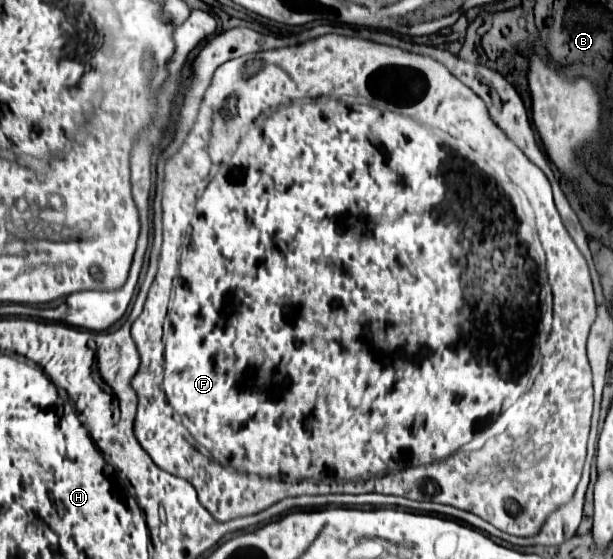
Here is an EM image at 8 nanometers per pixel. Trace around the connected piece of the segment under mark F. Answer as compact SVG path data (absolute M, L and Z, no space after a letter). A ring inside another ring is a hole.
M322 35L322 37L316 37L316 39L310 39L310 41L306 41L306 43L302 43L302 45L292 45L292 47L282 47L282 49L268 49L268 51L258 51L258 53L250 53L250 55L244 55L244 57L238 57L238 58L236 58L236 59L232 59L232 61L228 61L228 63L224 63L224 65L220 65L220 67L218 67L218 69L216 69L216 73L214 73L214 79L212 79L212 85L210 85L210 89L208 89L208 91L206 91L206 97L204 97L204 99L203 99L203 101L202 101L202 103L201 103L201 106L200 106L200 109L199 109L199 112L198 112L198 116L197 116L197 120L196 120L196 123L195 123L195 125L194 125L194 126L193 126L193 128L192 128L192 131L190 131L190 135L188 135L188 137L186 137L186 141L184 141L184 145L182 145L182 149L180 149L180 151L178 151L178 153L176 153L176 155L174 155L174 157L170 157L170 159L168 159L168 163L166 163L166 177L164 177L164 197L162 197L162 210L163 210L163 217L162 217L162 220L163 220L163 242L162 242L162 247L161 247L161 253L160 253L160 256L159 256L159 261L158 261L158 271L157 271L157 274L156 274L156 279L154 279L154 281L153 281L153 283L152 283L152 285L151 285L151 287L150 287L150 293L148 293L148 295L147 295L147 299L146 299L146 305L144 305L144 311L142 311L142 315L140 315L140 317L138 317L138 319L136 319L136 321L134 321L134 325L132 325L132 337L134 337L134 341L136 341L136 347L138 347L138 351L140 351L140 359L142 359L142 365L140 365L140 371L138 371L138 373L136 373L136 375L134 375L134 379L132 379L132 387L134 387L134 389L136 389L136 393L138 393L138 399L140 399L140 403L138 403L138 415L136 415L136 423L134 423L134 433L136 433L136 439L138 439L138 441L140 441L140 445L142 445L142 447L144 447L144 451L146 451L146 453L148 453L148 455L150 455L150 457L152 457L152 461L154 461L154 463L156 463L156 465L158 465L158 467L160 467L160 469L164 469L164 471L168 471L168 473L172 473L172 475L176 475L176 477L182 477L182 479L186 479L186 481L190 481L190 483L192 483L192 487L194 487L194 489L196 489L196 493L198 493L198 499L200 499L200 503L202 503L202 505L204 505L204 507L206 507L206 509L208 509L208 511L210 511L210 515L214 515L214 517L216 517L216 519L218 519L218 521L230 521L230 519L234 519L234 517L244 517L244 515L254 515L254 513L258 513L258 511L262 511L262 509L266 509L266 507L270 507L270 505L274 505L274 503L276 503L276 501L280 501L280 499L286 499L286 497L296 497L296 496L300 496L300 495L320 495L320 493L370 493L370 491L376 491L376 493L386 493L386 495L402 495L402 497L408 497L408 499L414 499L414 501L432 501L432 503L444 503L444 505L452 505L452 507L456 507L456 509L462 509L462 511L470 511L470 513L474 513L474 515L478 515L478 517L482 517L482 519L484 519L484 521L488 521L488 523L492 523L492 525L494 525L494 527L496 527L496 529L500 529L500 531L504 531L504 533L510 533L510 535L518 535L518 537L528 537L528 535L534 535L534 533L536 533L536 531L538 531L538 529L540 529L540 527L542 527L542 521L544 521L544 519L546 519L546 517L548 517L548 515L550 515L550 513L552 513L552 511L554 511L554 509L556 509L556 505L564 505L564 503L566 503L566 501L570 501L570 497L572 497L572 495L574 495L574 489L576 489L576 488L577 488L577 485L578 485L578 481L580 481L580 477L581 477L581 474L582 474L582 470L583 470L583 467L584 467L584 463L585 463L585 459L586 459L586 454L587 454L587 441L588 441L588 437L589 437L589 433L590 433L590 428L591 428L591 418L592 418L592 414L593 414L593 413L592 413L592 411L593 411L593 408L594 408L594 389L593 389L593 376L592 376L592 371L591 371L591 367L590 367L590 364L589 364L589 361L588 361L588 358L587 358L587 355L586 355L586 347L587 347L587 340L588 340L588 331L590 331L590 325L592 325L592 323L594 323L594 319L596 319L596 301L594 301L594 289L592 289L592 281L590 281L590 271L588 271L588 265L586 265L586 259L584 259L584 257L582 257L582 253L580 253L580 251L578 251L578 247L576 247L576 245L574 245L574 241L572 241L572 237L570 237L570 235L568 235L568 231L566 231L566 227L564 227L564 225L562 225L562 219L560 219L560 215L558 215L558 211L556 211L556 205L554 205L554 199L552 199L552 191L550 191L550 185L548 185L548 181L546 181L546 175L544 175L544 173L542 173L542 171L540 171L540 169L538 169L538 167L536 167L536 165L534 165L534 163L530 163L530 161L528 161L528 159L526 159L526 157L524 157L524 155L522 155L522 151L520 151L520 149L516 149L516 147L514 147L514 143L510 143L510 141L506 141L506 135L504 135L504 133L502 133L502 131L500 131L500 129L498 129L498 127L496 127L496 125L494 125L494 123L492 123L492 119L490 119L490 115L488 115L488 110L487 110L487 107L486 107L486 105L484 105L484 101L482 101L482 99L478 99L478 95L474 95L474 93L472 93L472 91L470 91L470 89L468 89L468 87L466 87L466 85L464 85L464 83L462 83L462 81L456 81L456 77L454 77L454 75L452 75L452 73L450 73L450 71L448 71L448 69L446 69L446 67L444 67L444 65L442 65L442 63L438 63L438 61L436 61L436 59L432 59L432 57L428 57L428 55L420 55L420 53L412 53L412 51L404 51L404 49L400 49L400 47L392 47L392 45L382 45L382 43L374 43L374 41L368 41L368 39L358 39L358 37L344 37L344 35L340 35L340 37L338 37L338 35ZM278 97L302 97L302 101L298 101L298 99L294 99L294 101L292 101L292 103L290 103L290 105L278 105L278 107L276 107L276 101L278 101ZM440 201L442 201L442 221L458 221L458 225L442 225L442 223L438 223L438 221L436 221L436 219L432 219L432 215L430 215L430 211L432 211L432 207L434 207L434 205L438 205L438 203L440 203ZM458 227L460 227L460 229L462 229L462 241L466 241L466 243L464 243L464 249L466 249L466 261L464 261L464 267L466 267L466 269L464 269L464 275L462 275L462 269L460 269L460 265L458 265L458 259L460 259L460 257L462 257L462 253L464 253L464 249L462 249L462 243L460 243L460 237L458 237ZM492 227L500 227L500 233L492 233ZM528 254L529 254L529 256L530 256L530 257L531 257L531 258L532 258L532 259L533 259L533 260L534 260L534 261L537 261L537 259L538 259L538 258L539 258L539 257L540 257L540 256L546 256L546 258L545 258L545 260L544 260L544 261L546 261L546 264L545 264L545 267L546 267L546 272L547 272L547 275L548 275L548 283L549 283L549 284L550 284L550 286L551 286L551 291L552 291L552 296L553 296L553 320L554 320L554 321L553 321L553 324L552 324L552 329L551 329L551 331L550 331L550 333L549 333L549 335L548 335L548 337L547 337L547 338L548 338L548 339L547 339L547 341L546 341L546 343L545 343L545 344L544 344L544 345L546 345L546 351L544 351L544 355L542 355L542 357L540 357L540 347L539 347L539 348L536 348L536 347L538 347L538 337L532 337L532 331L530 331L530 327L528 327L528 331L526 331L526 329L524 329L524 327L520 327L520 325L538 325L538 333L540 333L540 319L542 319L542 311L540 311L540 285L538 285L538 267L536 267L536 263L534 263L534 261L532 261L532 259L530 259L530 257L528 257ZM366 475L374 475L374 479L370 479L370 481L356 481L356 479L360 479L360 477L366 477Z

